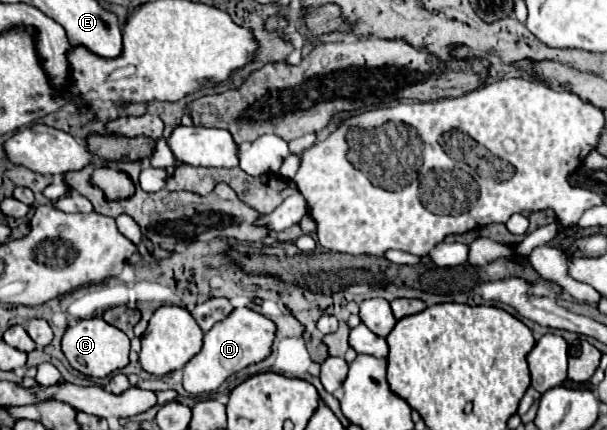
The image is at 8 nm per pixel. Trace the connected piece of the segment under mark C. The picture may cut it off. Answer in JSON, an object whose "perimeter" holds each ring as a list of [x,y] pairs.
{"perimeter":[[[89,318],[79,320],[75,326],[69,326],[63,336],[63,354],[69,360],[69,364],[79,370],[81,374],[87,374],[91,378],[105,378],[129,362],[129,338],[125,332],[117,330],[115,326],[107,324],[103,318]]]}

